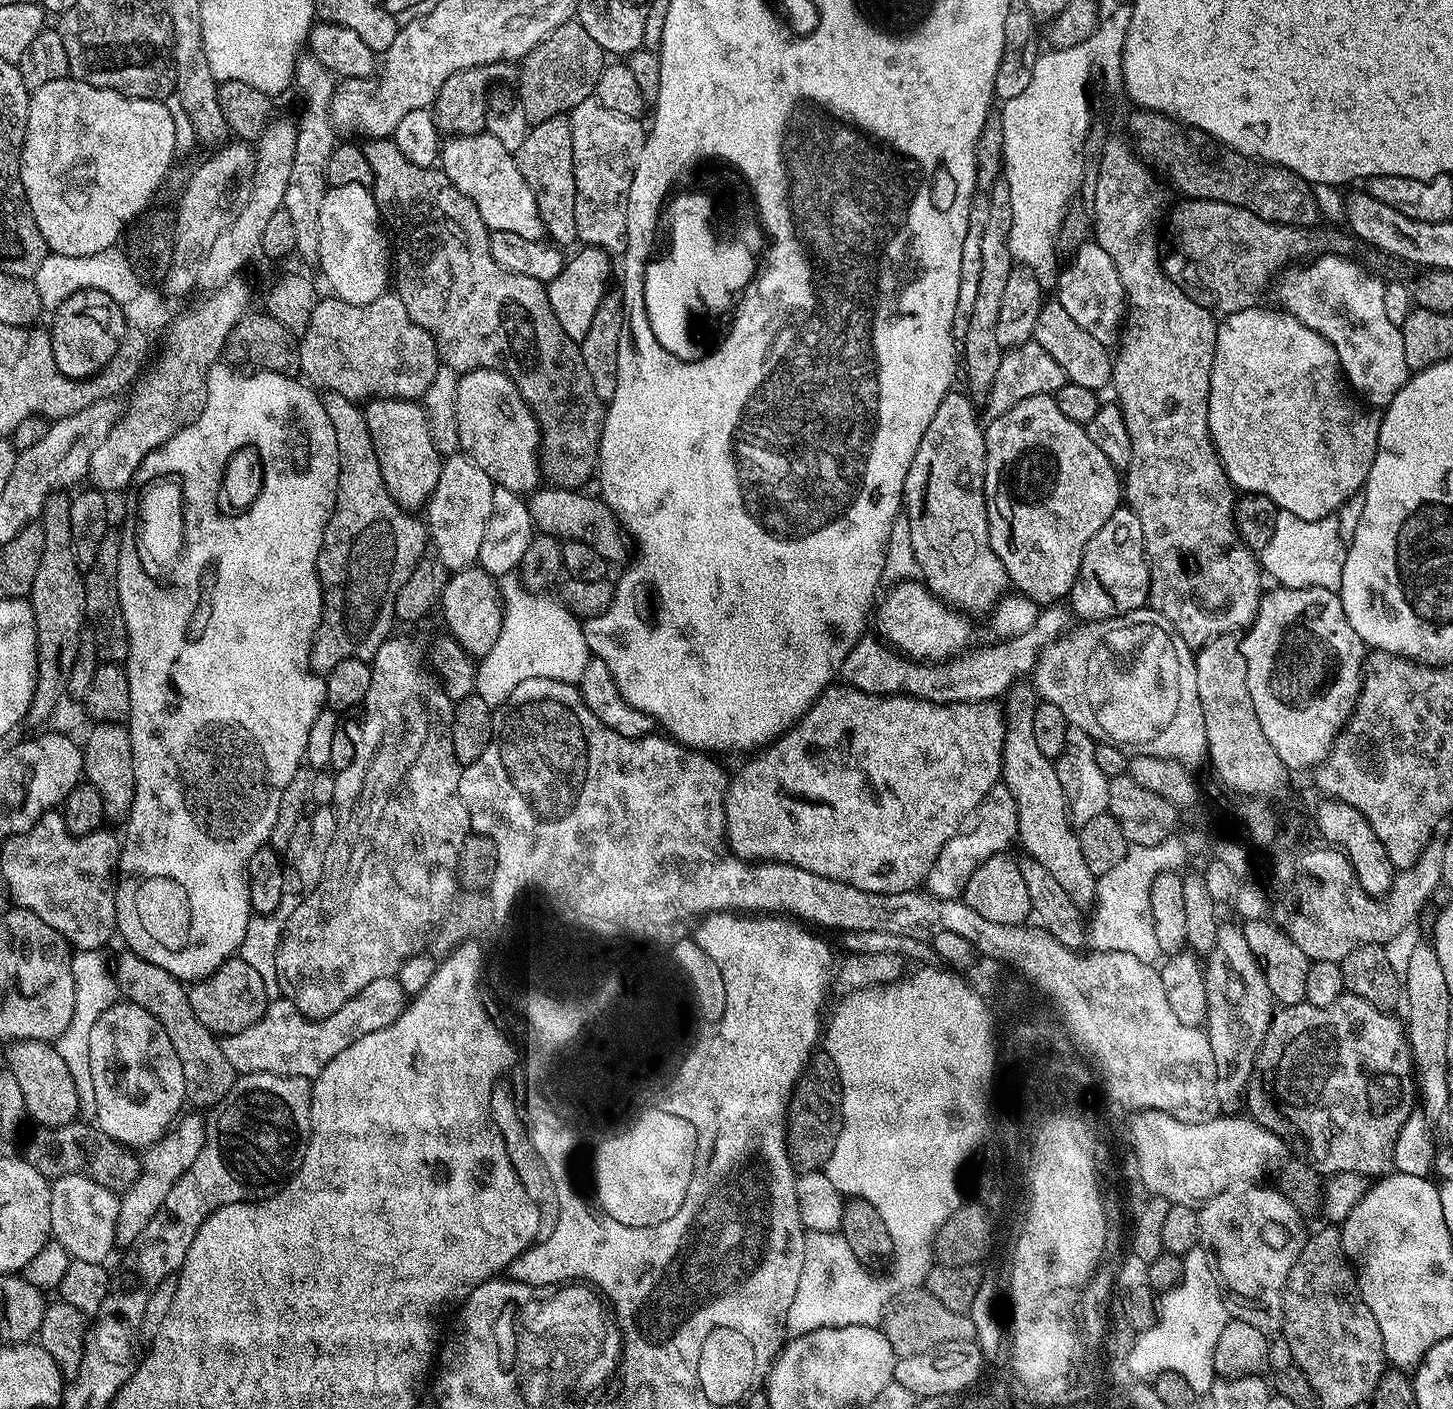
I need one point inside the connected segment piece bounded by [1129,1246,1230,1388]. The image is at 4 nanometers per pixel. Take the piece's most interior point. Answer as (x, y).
(1190, 1316)

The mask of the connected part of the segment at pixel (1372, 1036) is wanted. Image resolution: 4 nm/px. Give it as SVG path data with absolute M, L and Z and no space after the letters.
M1345 994L1334 1002L1334 1006L1310 1006L1309 1004L1290 1004L1281 1007L1275 1013L1266 1030L1266 1038L1256 1055L1255 1075L1260 1076L1260 1084L1272 1095L1274 1103L1280 1107L1280 1112L1304 1135L1304 1140L1308 1143L1308 1152L1311 1163L1315 1165L1321 1173L1331 1174L1334 1172L1349 1172L1350 1174L1362 1174L1369 1178L1380 1178L1392 1168L1394 1158L1394 1142L1406 1126L1406 1118L1418 1104L1418 1085L1414 1079L1414 1069L1412 1067L1412 1051L1408 1045L1408 1034L1403 1023L1400 1024L1385 1009L1376 1008L1370 1002L1351 994Z

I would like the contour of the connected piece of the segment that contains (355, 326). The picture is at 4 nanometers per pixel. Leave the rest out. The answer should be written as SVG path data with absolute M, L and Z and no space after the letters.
M385 294L374 298L374 302L369 304L351 304L339 298L331 299L317 299L314 314L310 314L310 326L306 326L303 336L299 337L303 379L324 392L337 392L357 402L369 398L414 401L423 398L434 382L434 374L438 374L440 369L440 351L436 348L436 339L431 331L418 326L418 322L406 314L402 298Z

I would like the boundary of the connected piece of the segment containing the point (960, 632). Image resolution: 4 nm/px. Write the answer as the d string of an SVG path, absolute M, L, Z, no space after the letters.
M915 579L893 583L889 588L892 589L888 593L886 593L887 591L883 593L882 599L875 609L874 628L876 624L877 630L875 629L875 631L893 649L912 658L948 656L951 652L960 654L965 651L963 648L968 644L969 617L963 611L945 604L929 588L924 587L923 583L917 582Z

